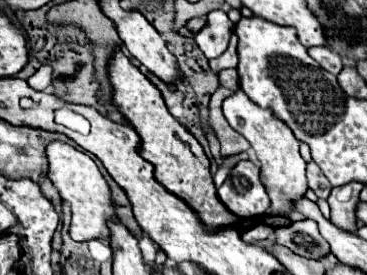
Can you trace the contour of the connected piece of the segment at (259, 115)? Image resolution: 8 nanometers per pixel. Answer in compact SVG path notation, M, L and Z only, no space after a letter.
M237 89L233 95L225 97L223 115L229 125L251 143L257 159L261 161L261 181L271 197L271 213L277 215L291 211L291 201L307 191L305 159L299 153L299 141L293 131L273 113L271 107L259 107L253 103L243 89Z

